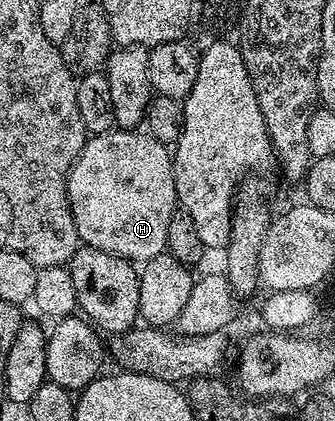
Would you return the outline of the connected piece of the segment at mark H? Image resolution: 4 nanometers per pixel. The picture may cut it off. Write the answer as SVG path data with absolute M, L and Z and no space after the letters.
M112 129L91 135L67 175L67 196L80 244L142 265L167 250L169 221L177 209L172 152L168 144L158 143L151 134L139 129Z

